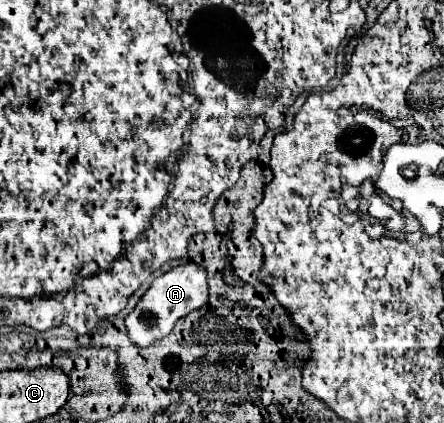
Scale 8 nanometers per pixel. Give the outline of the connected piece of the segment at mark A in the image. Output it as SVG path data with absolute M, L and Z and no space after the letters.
M196 263L176 265L168 273L154 279L152 287L140 299L136 309L126 317L128 335L138 347L148 347L152 341L166 337L180 317L188 315L194 309L200 309L206 303L208 303L206 269L196 265Z

